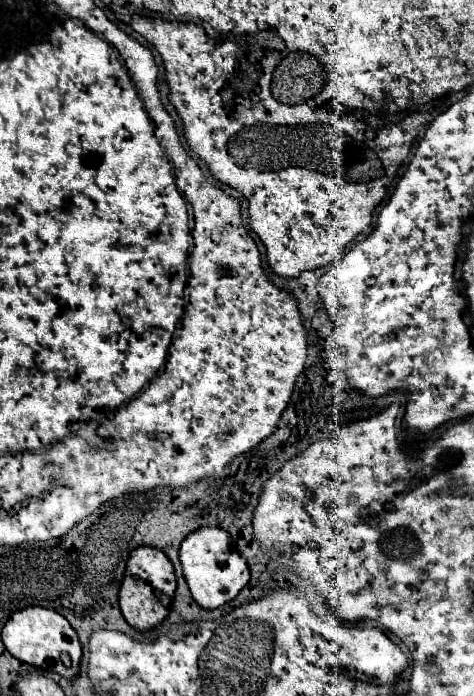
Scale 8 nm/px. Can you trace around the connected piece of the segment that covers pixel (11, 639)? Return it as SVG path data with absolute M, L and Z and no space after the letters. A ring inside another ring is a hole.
M26 607L22 611L16 611L8 623L2 629L2 641L6 645L6 649L22 663L38 667L42 671L50 671L50 673L58 673L66 679L76 679L78 671L80 671L80 659L82 659L82 645L80 639L76 635L76 631L72 629L72 625L60 617L60 613L52 611L52 609L42 609L42 607ZM66 653L70 655L70 667L66 667L60 659L60 655Z

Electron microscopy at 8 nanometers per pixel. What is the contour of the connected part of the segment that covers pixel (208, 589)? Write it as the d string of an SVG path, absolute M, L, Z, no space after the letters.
M202 527L194 533L190 533L180 547L180 563L184 569L186 583L190 587L190 593L194 601L208 611L220 609L222 605L230 603L238 597L238 593L248 585L250 571L244 561L234 549L234 541L230 535L216 527Z

